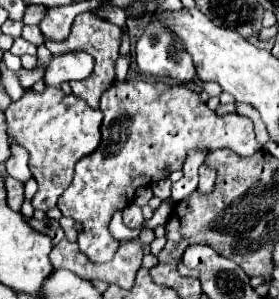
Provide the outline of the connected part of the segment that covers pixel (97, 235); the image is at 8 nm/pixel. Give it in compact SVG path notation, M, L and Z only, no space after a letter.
M144 80L114 82L110 90L102 94L100 110L104 112L100 128L102 140L92 154L76 164L70 188L58 198L62 216L82 224L82 232L78 234L80 250L98 264L110 262L120 246L108 230L114 212L124 210L134 200L134 192L140 186L156 184L168 178L170 172L180 170L188 150L194 146L208 146L210 150L230 148L242 158L262 150L248 118L238 114L228 114L224 118L216 116L200 102L194 90L180 84L150 84Z

